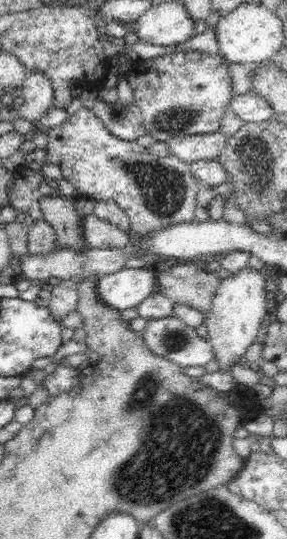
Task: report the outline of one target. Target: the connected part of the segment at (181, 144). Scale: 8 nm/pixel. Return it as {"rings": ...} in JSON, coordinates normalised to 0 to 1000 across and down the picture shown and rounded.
{"rings":[[[742,247],[634,250],[610,249],[578,260],[596,286],[627,297],[669,304],[690,299],[742,299],[784,276],[787,250]]]}

